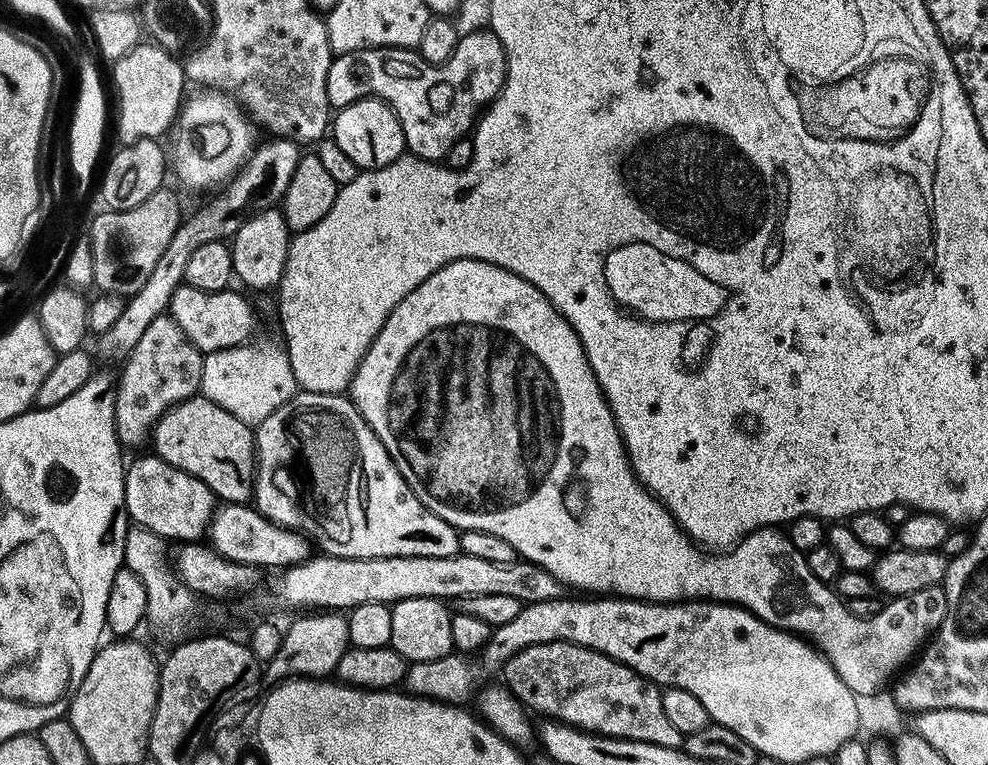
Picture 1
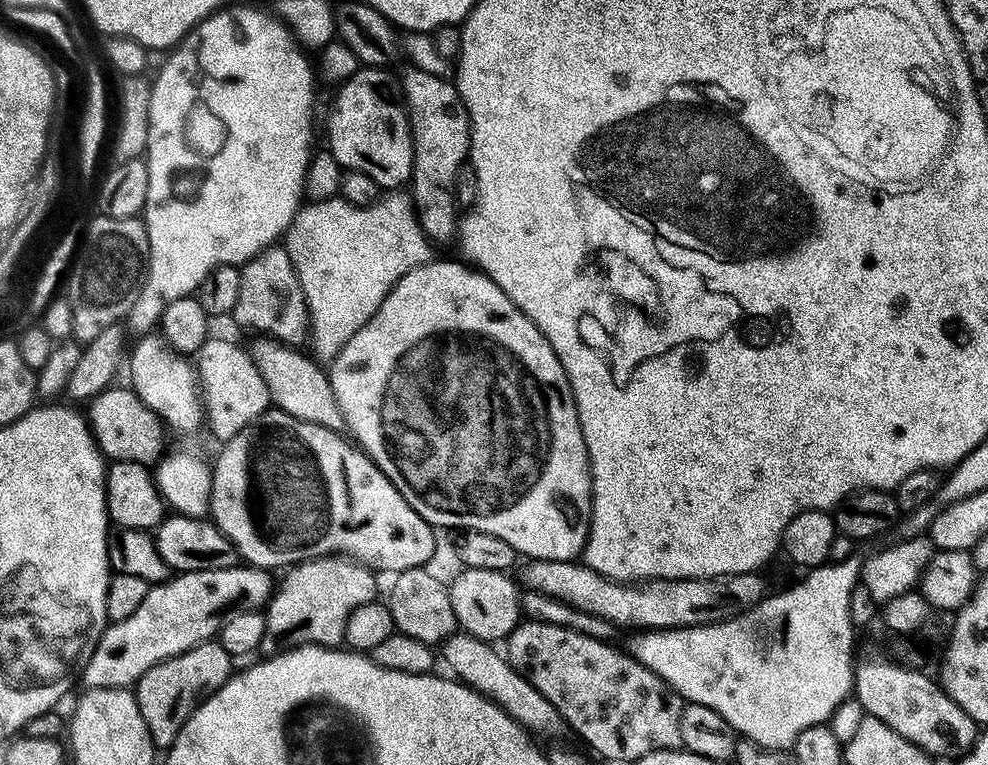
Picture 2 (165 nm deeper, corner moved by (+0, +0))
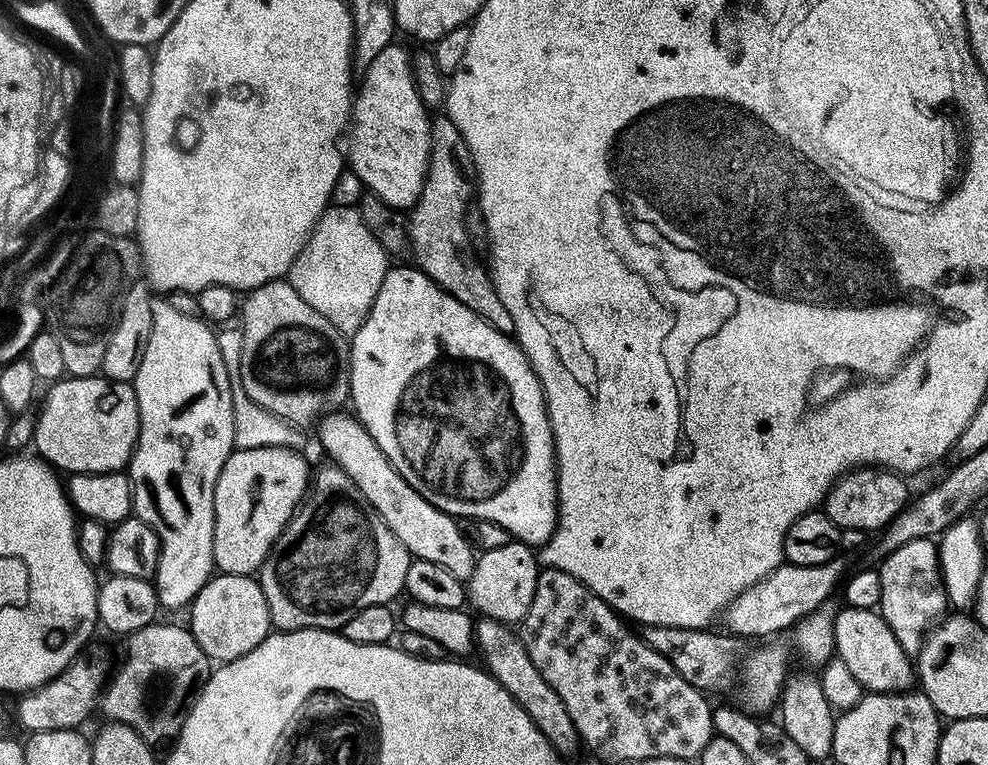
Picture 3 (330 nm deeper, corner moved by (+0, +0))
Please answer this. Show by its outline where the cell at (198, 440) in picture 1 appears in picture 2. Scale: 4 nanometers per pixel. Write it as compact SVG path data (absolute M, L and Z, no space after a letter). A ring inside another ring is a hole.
M113 386L105 392L99 392L87 405L86 415L92 426L92 437L109 461L125 460L152 466L165 455L166 425L131 387Z

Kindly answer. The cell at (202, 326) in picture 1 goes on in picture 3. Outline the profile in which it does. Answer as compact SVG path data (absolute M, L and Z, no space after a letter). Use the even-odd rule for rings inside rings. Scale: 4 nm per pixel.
M330 412L319 421L320 444L331 463L342 469L352 479L354 486L363 494L365 502L394 530L394 538L406 546L413 558L434 562L454 574L462 582L472 577L477 553L460 532L459 523L453 517L438 510L411 484L378 450L378 442L361 426L355 415L344 412Z

